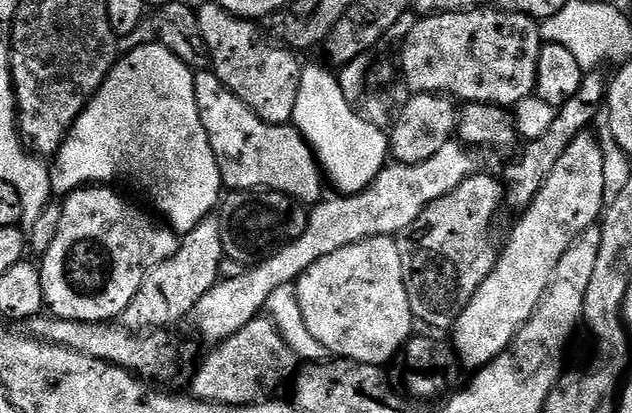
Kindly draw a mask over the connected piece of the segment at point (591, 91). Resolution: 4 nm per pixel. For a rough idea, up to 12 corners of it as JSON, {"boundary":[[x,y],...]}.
{"boundary":[[589,71],[551,131],[505,169],[505,205],[523,211],[571,139],[594,124],[609,81]]}

